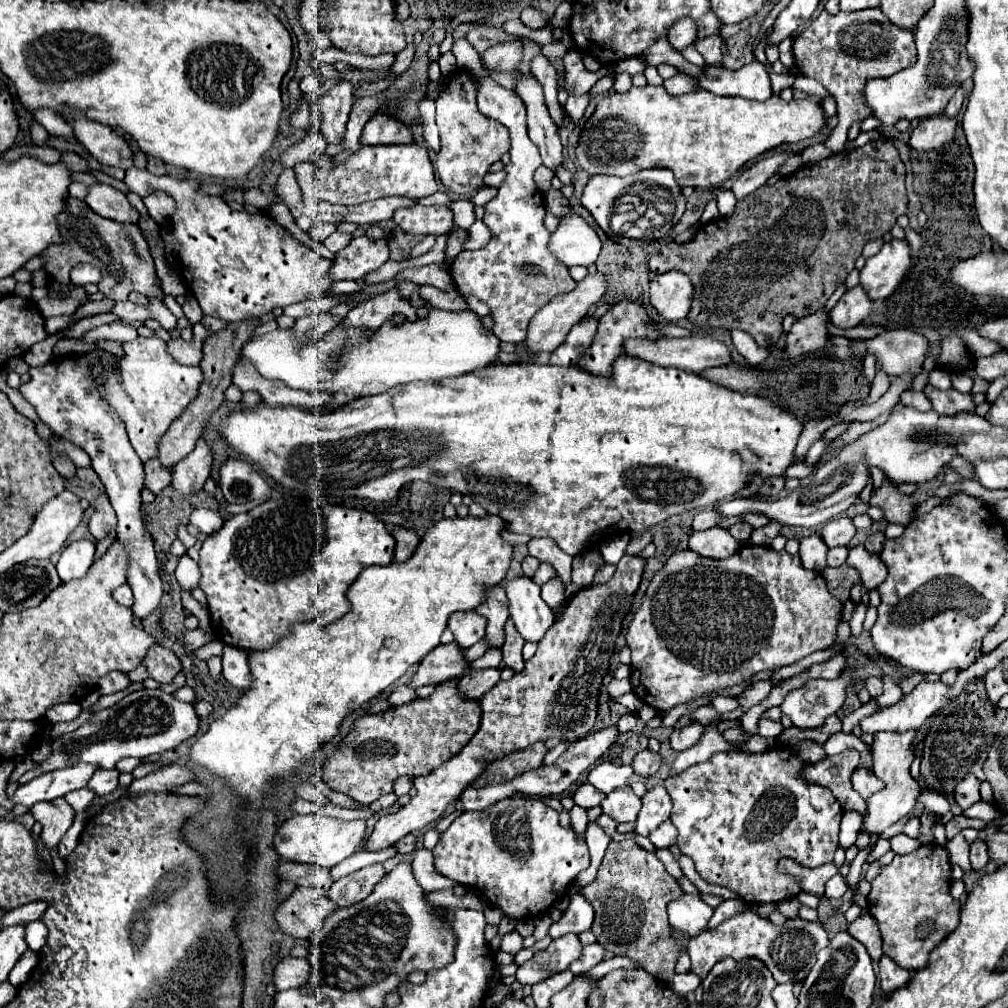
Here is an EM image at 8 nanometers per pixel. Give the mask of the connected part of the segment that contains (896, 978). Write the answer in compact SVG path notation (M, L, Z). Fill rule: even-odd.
M882 957L880 959L880 987L884 993L892 993L900 987L906 985L906 981L910 979L910 973L902 967L898 967L890 957Z

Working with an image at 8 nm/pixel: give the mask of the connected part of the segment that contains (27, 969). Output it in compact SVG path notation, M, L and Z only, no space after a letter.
M26 951L26 955L22 955L22 959L18 959L18 963L14 965L14 969L10 971L8 981L14 987L20 987L22 983L26 983L26 979L32 973L32 969L36 967L36 963L38 963L38 955L34 951Z

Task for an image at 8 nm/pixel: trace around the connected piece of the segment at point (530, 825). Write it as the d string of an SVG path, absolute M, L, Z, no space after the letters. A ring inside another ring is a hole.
M510 797L484 811L462 813L442 833L432 853L434 853L434 867L438 873L464 887L480 887L486 899L496 907L500 907L512 919L538 917L548 913L554 901L558 901L564 895L570 881L590 865L586 843L578 841L572 829L560 827L558 811L548 807L542 799L526 799L526 797Z

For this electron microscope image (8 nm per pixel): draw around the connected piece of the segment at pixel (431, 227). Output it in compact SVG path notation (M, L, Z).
M416 205L410 209L398 209L394 213L396 225L400 225L410 235L426 235L426 233L450 233L454 227L452 211L448 207L424 207Z

